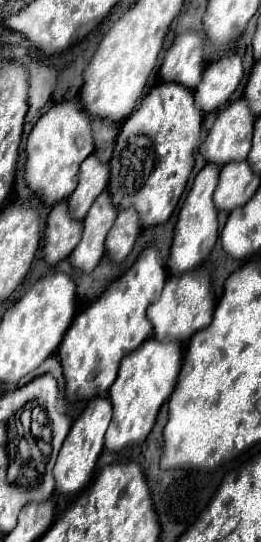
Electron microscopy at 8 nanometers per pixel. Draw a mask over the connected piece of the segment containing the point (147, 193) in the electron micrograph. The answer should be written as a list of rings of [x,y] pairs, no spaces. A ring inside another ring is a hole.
[[[180,83],[156,85],[142,99],[140,107],[124,121],[118,133],[110,161],[110,193],[114,195],[112,203],[120,209],[134,207],[140,215],[142,227],[166,223],[176,209],[192,173],[194,151],[200,139],[200,125],[202,111],[194,103],[192,89],[186,89]],[[126,175],[132,175],[134,179],[132,191],[126,189]],[[124,197],[134,201],[122,201]]]

